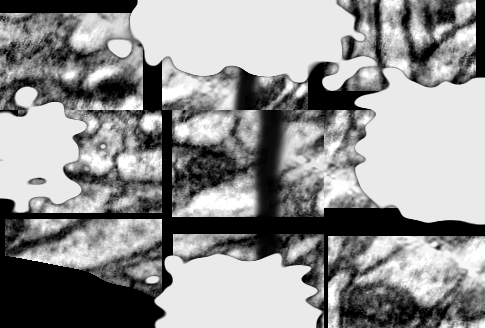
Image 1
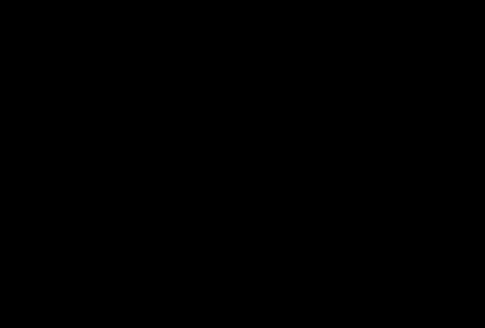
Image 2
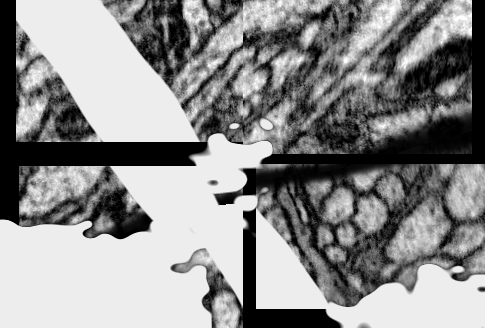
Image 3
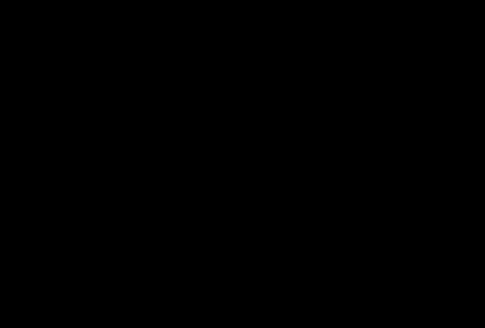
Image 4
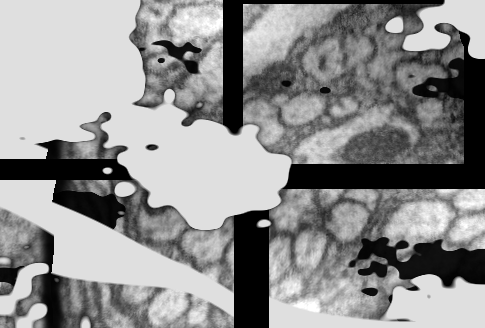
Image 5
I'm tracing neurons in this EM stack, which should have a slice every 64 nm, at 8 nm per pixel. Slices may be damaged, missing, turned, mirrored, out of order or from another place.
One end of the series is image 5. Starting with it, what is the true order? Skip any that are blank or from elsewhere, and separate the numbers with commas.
5, 1, 3

